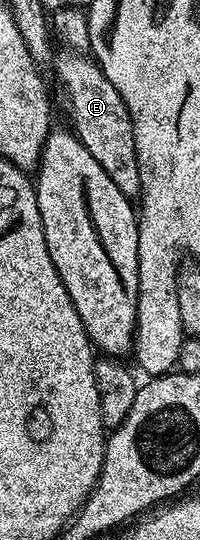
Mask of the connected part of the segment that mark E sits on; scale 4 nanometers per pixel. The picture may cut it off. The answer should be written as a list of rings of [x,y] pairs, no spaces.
[[[57,51],[55,66],[56,76],[64,87],[65,98],[68,99],[68,108],[72,111],[71,127],[76,137],[82,142],[82,146],[86,146],[86,150],[90,150],[90,154],[94,154],[98,166],[102,166],[102,170],[110,174],[110,182],[114,182],[114,186],[118,186],[124,196],[139,197],[140,171],[134,142],[134,126],[126,110],[126,102],[122,102],[122,94],[114,90],[110,78],[106,78],[95,59],[79,51]]]

